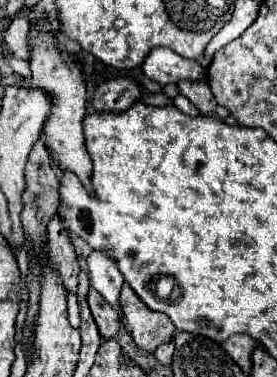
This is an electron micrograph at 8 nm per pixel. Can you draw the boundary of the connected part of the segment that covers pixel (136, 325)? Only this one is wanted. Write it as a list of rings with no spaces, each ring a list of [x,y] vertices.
[[[124,284],[120,294],[120,304],[126,320],[126,328],[130,330],[134,342],[146,350],[154,352],[160,344],[170,342],[174,338],[174,324],[170,322],[170,316],[162,312],[150,310],[136,294],[134,290]]]

